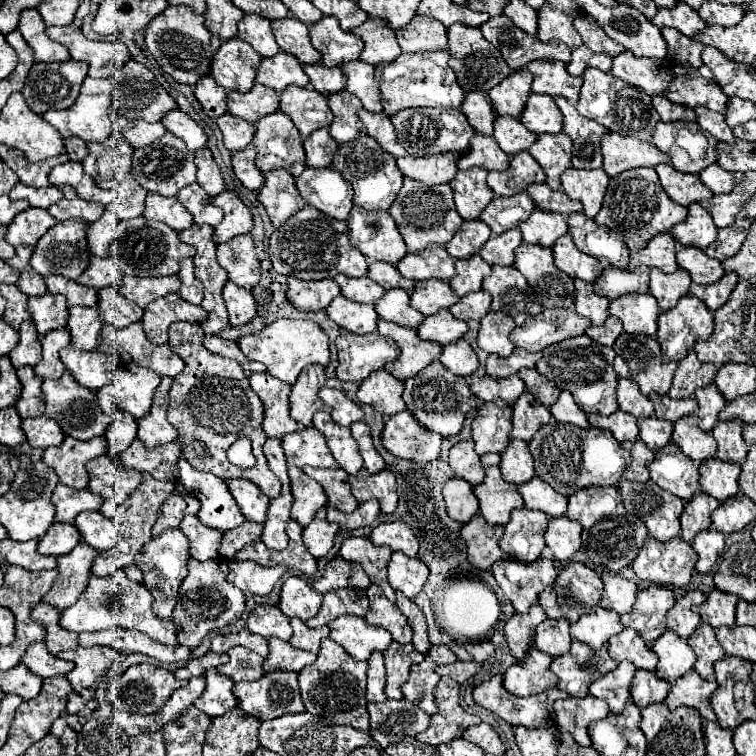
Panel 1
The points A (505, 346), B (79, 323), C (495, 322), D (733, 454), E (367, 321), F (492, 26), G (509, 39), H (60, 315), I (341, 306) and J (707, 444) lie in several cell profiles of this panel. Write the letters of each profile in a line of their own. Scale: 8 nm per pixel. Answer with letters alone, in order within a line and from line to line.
A C
B
D
E I
F G
H
J

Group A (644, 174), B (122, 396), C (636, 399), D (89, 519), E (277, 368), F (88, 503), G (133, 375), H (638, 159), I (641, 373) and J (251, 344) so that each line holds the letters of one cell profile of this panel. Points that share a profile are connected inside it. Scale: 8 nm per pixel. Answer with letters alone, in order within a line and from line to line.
A
B G
C
D
E J
F
H
I

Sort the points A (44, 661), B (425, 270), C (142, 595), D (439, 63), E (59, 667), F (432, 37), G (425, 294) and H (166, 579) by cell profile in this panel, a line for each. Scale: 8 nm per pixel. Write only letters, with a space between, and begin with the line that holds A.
A E
B
C
D
F
G
H

